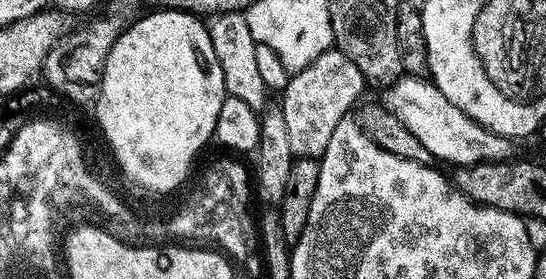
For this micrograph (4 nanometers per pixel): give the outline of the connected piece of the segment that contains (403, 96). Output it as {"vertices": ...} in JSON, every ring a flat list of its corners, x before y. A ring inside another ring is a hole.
{"vertices":[[403,74,393,84,385,88,384,106,420,140,420,145,428,149,435,159,443,159,446,163,454,163,457,168,470,166,473,163,498,163,501,159,511,158,515,154,509,138,492,133,484,125,480,125,468,113,464,113,429,78]]}

